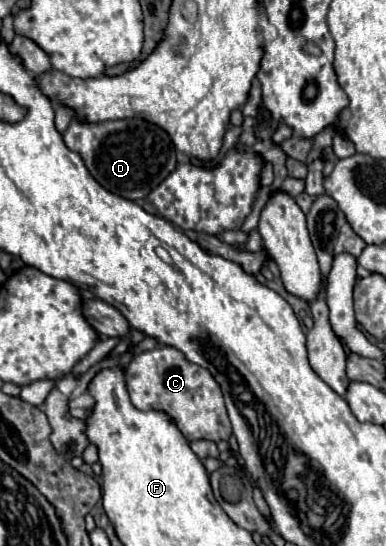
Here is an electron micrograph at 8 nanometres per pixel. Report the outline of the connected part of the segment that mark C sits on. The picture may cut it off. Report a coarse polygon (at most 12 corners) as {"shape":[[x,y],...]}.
{"shape":[[161,345],[125,373],[139,411],[163,411],[187,441],[227,441],[213,375]]}

